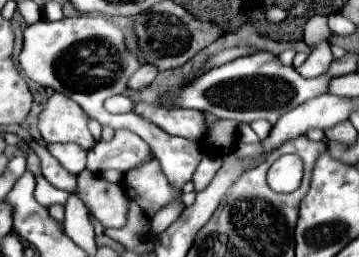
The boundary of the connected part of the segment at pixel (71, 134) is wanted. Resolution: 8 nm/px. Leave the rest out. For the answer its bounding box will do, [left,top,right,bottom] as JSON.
[39,93,95,149]

